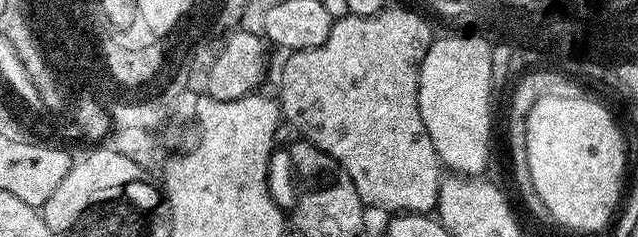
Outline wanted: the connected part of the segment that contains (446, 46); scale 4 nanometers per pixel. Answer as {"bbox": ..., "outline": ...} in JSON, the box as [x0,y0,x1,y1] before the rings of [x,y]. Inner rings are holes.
{"bbox":[418,35,493,178],"outline":[[[481,35],[438,36],[430,45],[427,55],[418,68],[419,115],[423,115],[423,127],[435,143],[437,158],[446,170],[457,175],[480,178],[489,165],[489,148],[493,145],[493,92],[491,75],[490,42]]]}

